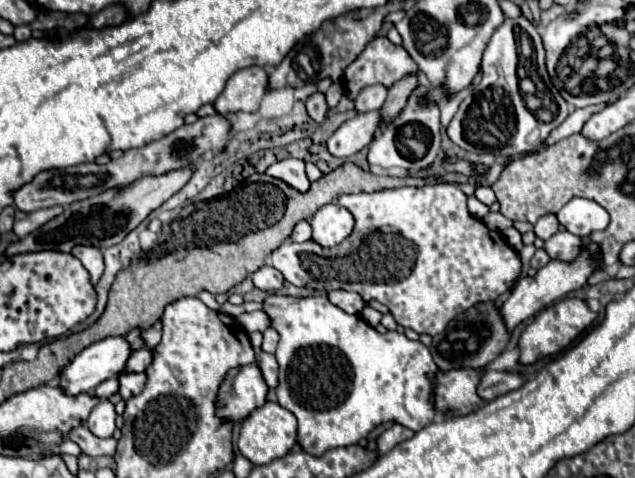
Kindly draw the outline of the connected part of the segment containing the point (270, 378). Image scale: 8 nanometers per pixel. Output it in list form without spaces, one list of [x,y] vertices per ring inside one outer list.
[[[262,352],[260,358],[258,358],[258,364],[260,364],[260,370],[264,374],[264,380],[270,388],[276,388],[278,386],[278,362],[272,354],[266,354]]]

